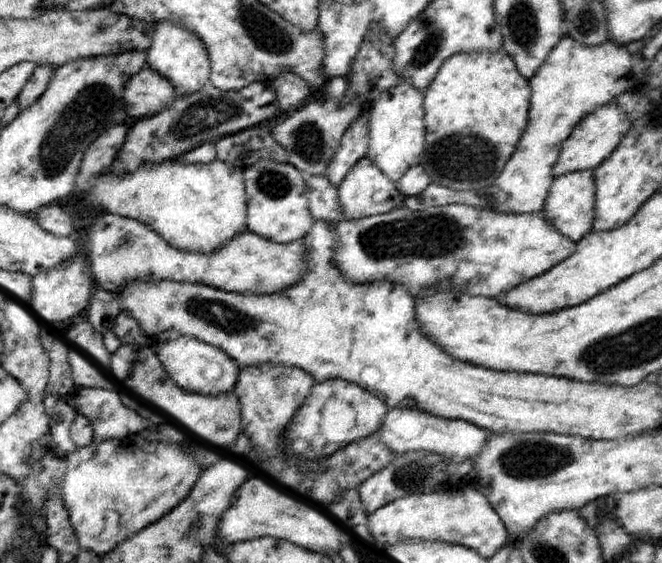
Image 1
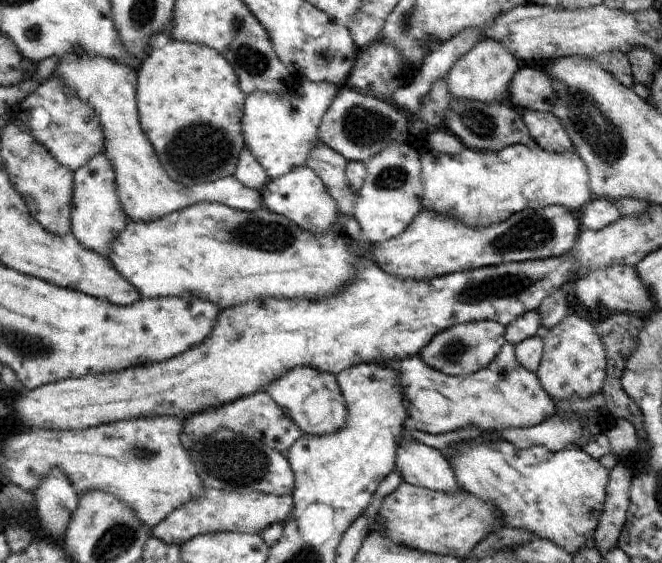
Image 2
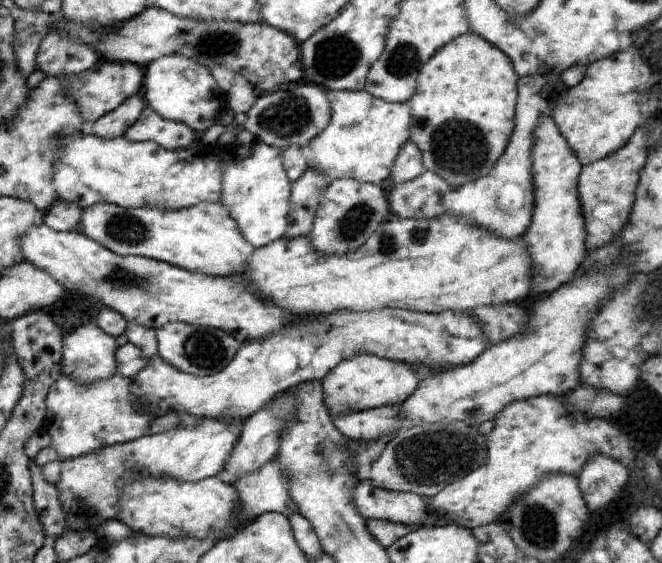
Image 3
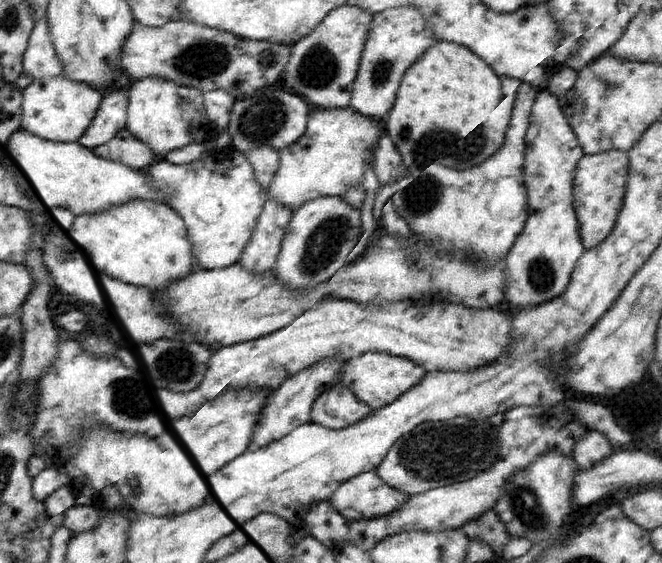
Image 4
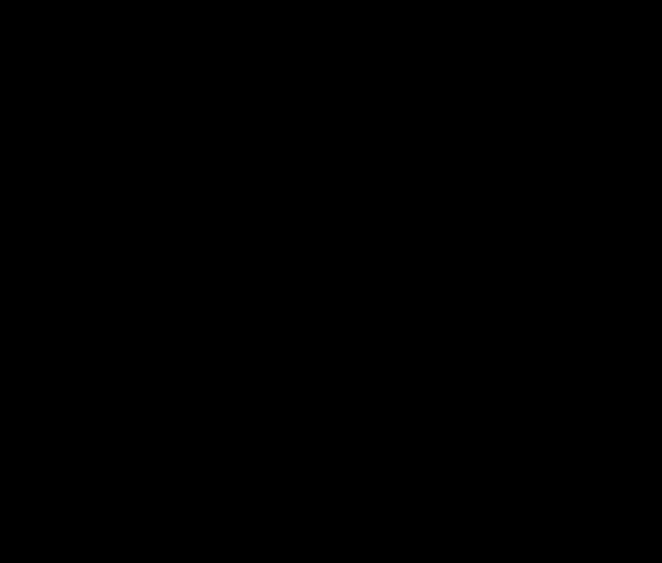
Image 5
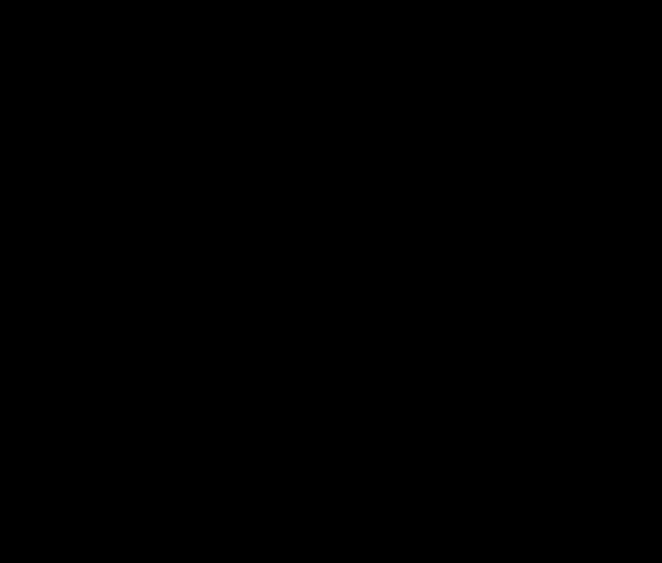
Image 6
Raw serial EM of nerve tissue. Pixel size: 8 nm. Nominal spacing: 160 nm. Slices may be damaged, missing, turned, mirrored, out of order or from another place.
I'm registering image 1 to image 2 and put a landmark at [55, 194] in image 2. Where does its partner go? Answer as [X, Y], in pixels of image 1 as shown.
[604, 197]

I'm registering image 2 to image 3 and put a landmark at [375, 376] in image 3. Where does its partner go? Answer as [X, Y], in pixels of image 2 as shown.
[286, 376]

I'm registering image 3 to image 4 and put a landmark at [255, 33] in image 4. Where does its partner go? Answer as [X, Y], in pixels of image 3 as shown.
[270, 21]

